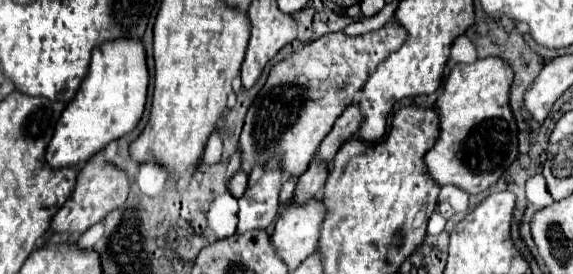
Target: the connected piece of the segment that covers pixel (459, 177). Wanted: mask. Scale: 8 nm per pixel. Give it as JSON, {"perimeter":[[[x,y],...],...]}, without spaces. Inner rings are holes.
{"perimeter":[[[480,58],[472,64],[456,64],[444,92],[436,100],[440,110],[440,136],[424,156],[430,176],[446,186],[454,184],[468,194],[482,194],[498,182],[504,170],[518,156],[518,126],[510,110],[510,84],[514,72],[502,58]]]}

